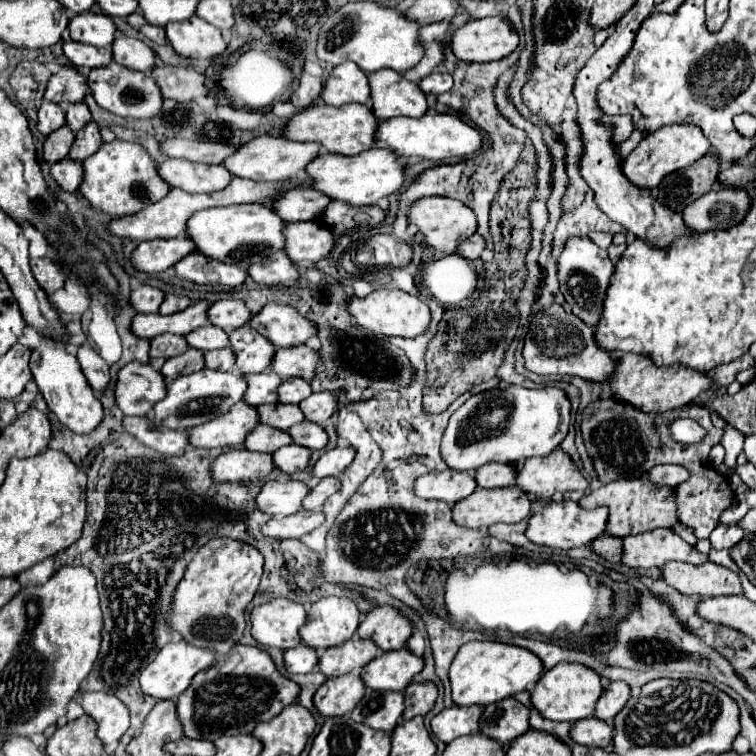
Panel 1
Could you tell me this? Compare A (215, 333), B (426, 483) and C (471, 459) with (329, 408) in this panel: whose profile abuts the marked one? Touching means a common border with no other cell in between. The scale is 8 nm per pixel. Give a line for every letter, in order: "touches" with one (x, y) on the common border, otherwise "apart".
A: apart
B: apart
C: apart

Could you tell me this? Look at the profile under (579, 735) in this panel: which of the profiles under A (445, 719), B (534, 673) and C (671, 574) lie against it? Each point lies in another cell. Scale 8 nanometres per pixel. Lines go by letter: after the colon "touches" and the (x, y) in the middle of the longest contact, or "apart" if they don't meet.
A: apart
B: apart
C: apart

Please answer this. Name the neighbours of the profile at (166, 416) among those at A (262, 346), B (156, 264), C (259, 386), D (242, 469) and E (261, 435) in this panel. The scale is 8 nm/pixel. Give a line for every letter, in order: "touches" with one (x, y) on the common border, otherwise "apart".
A: touches (240, 372)
B: apart
C: touches (246, 388)
D: apart
E: apart

